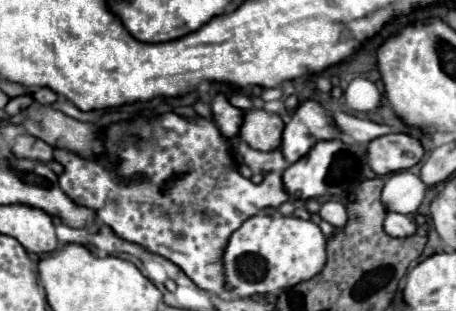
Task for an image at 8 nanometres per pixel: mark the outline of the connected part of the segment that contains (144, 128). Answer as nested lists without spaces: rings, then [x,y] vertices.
[[[168,111],[158,117],[138,117],[134,121],[110,123],[102,131],[102,141],[104,153],[100,159],[82,159],[74,151],[54,149],[54,161],[64,167],[64,173],[58,177],[62,191],[76,205],[92,209],[96,219],[108,225],[116,237],[136,243],[150,253],[176,263],[200,289],[212,293],[224,291],[220,257],[232,231],[236,231],[242,221],[260,213],[262,209],[280,207],[284,201],[288,201],[288,195],[282,189],[280,173],[266,173],[264,181],[258,185],[240,175],[230,153],[232,143],[230,139],[222,137],[212,119],[196,117],[194,121],[188,121],[174,111]]]

